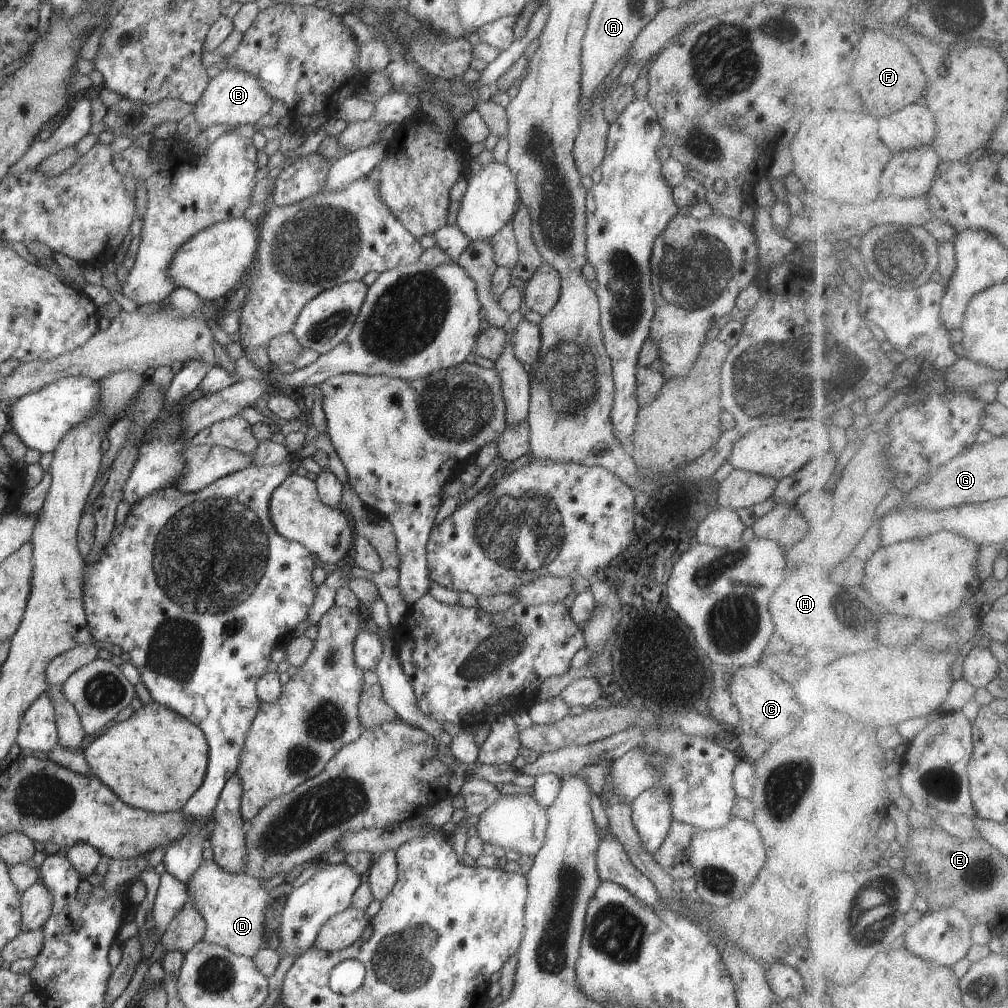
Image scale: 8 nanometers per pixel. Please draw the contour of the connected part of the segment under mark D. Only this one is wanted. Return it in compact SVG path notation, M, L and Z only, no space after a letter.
M212 860L203 861L186 886L190 898L205 920L204 941L226 947L232 954L249 959L253 959L260 949L266 947L268 935L264 924L272 897L259 878L226 872Z

